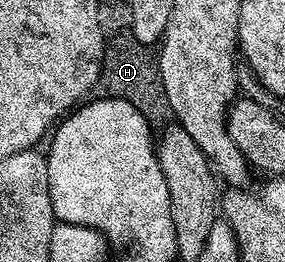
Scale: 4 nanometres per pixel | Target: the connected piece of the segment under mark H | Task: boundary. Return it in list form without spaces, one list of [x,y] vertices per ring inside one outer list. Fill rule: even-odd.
[[[130,37],[116,47],[108,46],[103,53],[103,68],[91,90],[91,99],[120,99],[129,101],[147,122],[152,125],[166,124],[169,119],[169,108],[165,97],[165,85],[161,81],[159,61],[156,52],[146,43],[139,43]]]

